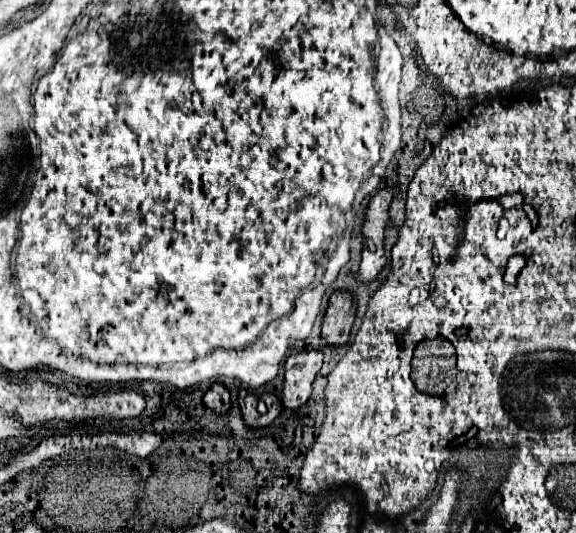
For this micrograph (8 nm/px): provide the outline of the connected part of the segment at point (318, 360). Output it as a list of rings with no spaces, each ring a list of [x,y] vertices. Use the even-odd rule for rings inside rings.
[[[310,350],[296,356],[290,356],[284,364],[284,390],[282,390],[282,406],[286,410],[298,410],[306,404],[312,394],[312,384],[322,368],[322,352]]]

